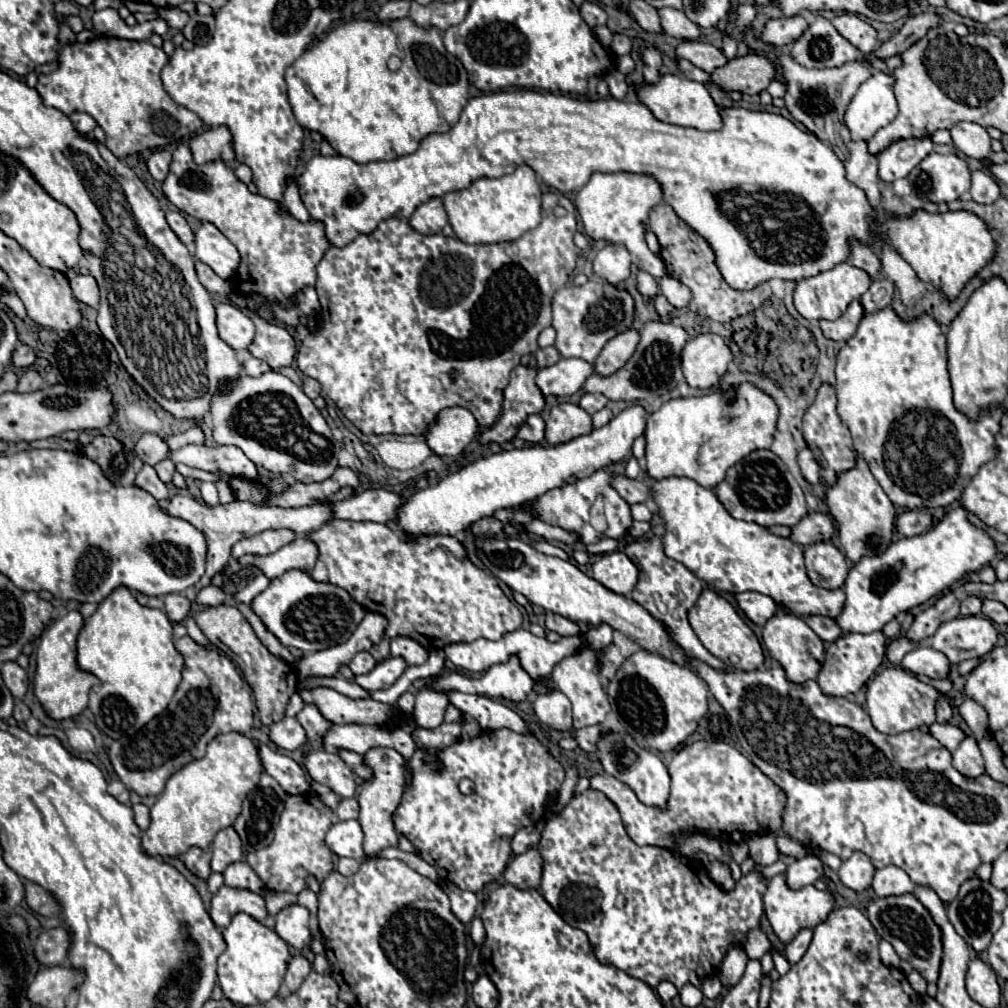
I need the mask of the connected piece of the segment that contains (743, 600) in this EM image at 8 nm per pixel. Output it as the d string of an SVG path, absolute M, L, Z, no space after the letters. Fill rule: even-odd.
M747 591L747 593L739 593L735 595L737 599L737 605L739 609L755 623L755 625L765 625L765 621L769 617L775 615L777 607L775 607L775 601L767 595L761 595L761 593L753 593L753 591Z

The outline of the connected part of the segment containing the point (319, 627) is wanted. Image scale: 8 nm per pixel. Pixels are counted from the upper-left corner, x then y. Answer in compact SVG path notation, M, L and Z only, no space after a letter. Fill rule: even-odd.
M289 569L289 573L271 579L271 585L263 593L259 593L251 605L253 611L263 619L267 629L285 645L295 643L295 635L291 635L289 631L295 627L315 627L315 631L309 631L305 635L309 643L331 643L331 647L345 643L365 617L365 607L353 601L353 597L345 589L333 583L313 581L313 577L301 569Z

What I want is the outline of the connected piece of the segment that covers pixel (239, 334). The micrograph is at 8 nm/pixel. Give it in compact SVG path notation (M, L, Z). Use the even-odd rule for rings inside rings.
M231 303L217 305L217 329L219 337L235 351L247 349L255 337L253 321Z

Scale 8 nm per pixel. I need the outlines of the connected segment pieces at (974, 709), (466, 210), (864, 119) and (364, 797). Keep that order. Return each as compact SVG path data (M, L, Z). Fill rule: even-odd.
M965 698L963 704L959 707L959 712L964 721L972 731L973 737L977 742L988 735L988 719L987 713L975 701Z
M519 165L513 173L497 179L477 179L471 187L447 193L443 205L455 237L465 243L515 241L541 223L541 189L535 171Z
M873 73L861 89L855 93L855 97L849 101L845 111L845 125L851 133L853 141L867 141L873 137L873 133L881 127L885 127L893 117L897 115L897 99L893 95L893 83L895 79L889 73ZM871 87L887 87L879 95L879 91L871 91Z
M377 747L365 753L365 763L373 769L373 781L361 783L361 793L359 793L359 805L361 805L361 815L359 823L365 833L363 849L367 857L377 857L383 849L387 847L397 847L399 843L399 833L393 825L393 815L401 803L403 791L405 791L405 759L395 751L387 747Z

